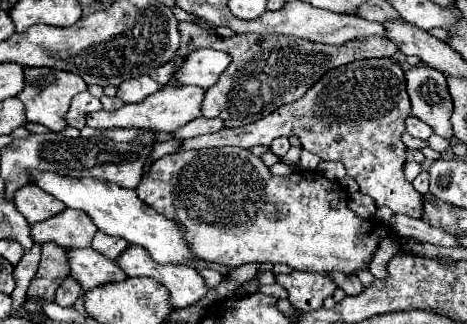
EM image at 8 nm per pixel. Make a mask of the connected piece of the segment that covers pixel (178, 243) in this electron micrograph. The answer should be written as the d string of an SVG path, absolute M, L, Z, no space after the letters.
M32 171L32 183L36 183L46 193L60 199L66 207L86 211L92 223L98 227L98 231L106 235L124 237L130 245L144 247L156 263L188 265L192 259L196 259L190 253L190 247L186 245L186 235L184 235L186 231L176 221L170 221L168 217L162 217L162 213L158 213L156 209L150 209L150 205L146 205L136 195L134 189L132 191L122 189L120 185L114 185L110 181L72 179L72 177L62 177L56 173L40 173L40 171Z

